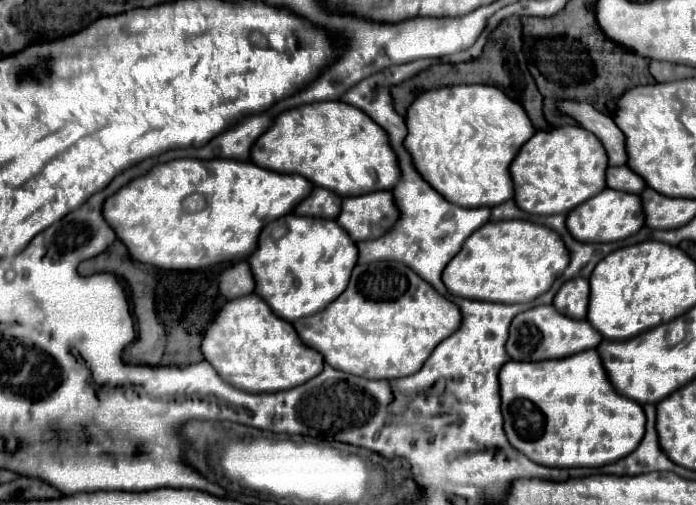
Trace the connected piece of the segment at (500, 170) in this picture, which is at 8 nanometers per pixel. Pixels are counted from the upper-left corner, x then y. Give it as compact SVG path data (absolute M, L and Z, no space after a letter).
M453 85L435 91L421 93L407 111L407 137L405 147L417 165L417 171L429 181L447 201L461 207L495 207L513 199L513 181L509 175L509 163L517 157L519 147L535 135L535 127L525 115L521 103L507 97L493 85Z

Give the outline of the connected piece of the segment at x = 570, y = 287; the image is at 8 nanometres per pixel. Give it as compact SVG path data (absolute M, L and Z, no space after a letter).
M571 279L563 283L553 299L553 307L571 319L585 319L589 303L589 283L587 279Z

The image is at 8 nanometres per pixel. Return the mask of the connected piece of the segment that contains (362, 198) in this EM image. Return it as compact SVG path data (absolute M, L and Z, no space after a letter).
M375 191L343 199L337 223L353 237L355 243L379 239L399 221L399 207L391 191Z

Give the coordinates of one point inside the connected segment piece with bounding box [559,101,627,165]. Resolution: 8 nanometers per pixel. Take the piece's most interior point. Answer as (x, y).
(603, 126)

